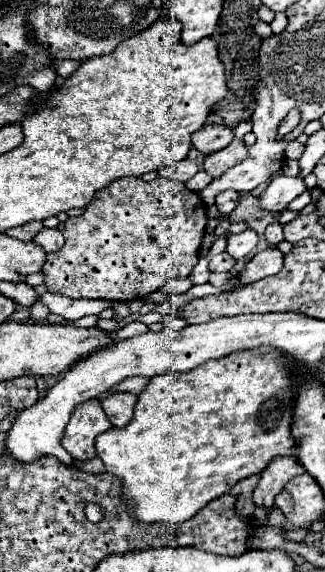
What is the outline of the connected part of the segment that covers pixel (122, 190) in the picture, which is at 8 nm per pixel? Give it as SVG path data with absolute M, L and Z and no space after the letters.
M119 178L113 180L109 186L105 186L101 192L97 192L95 200L91 204L85 206L85 212L77 218L69 218L65 222L63 234L65 234L65 244L61 250L47 254L47 262L43 266L43 274L45 274L45 286L51 294L59 294L59 296L67 296L67 298L101 298L101 300L111 300L111 302L131 302L131 300L139 300L149 296L151 292L157 292L167 280L177 280L177 278L187 278L189 272L193 270L193 266L199 260L199 246L201 240L205 236L205 226L207 226L207 204L203 204L203 200L199 198L199 194L191 192L183 182L173 182L173 180L165 180L165 178L155 178L153 182L143 182L141 178Z

